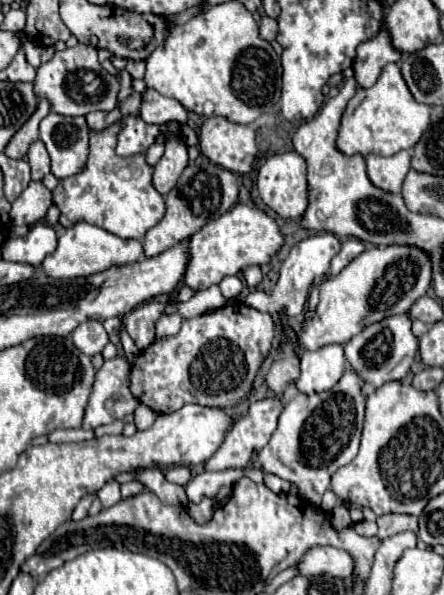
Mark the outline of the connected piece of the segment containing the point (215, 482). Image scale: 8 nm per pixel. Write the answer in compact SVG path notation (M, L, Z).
M225 469L225 471L219 471L219 473L207 471L207 473L201 473L201 475L195 475L189 481L189 485L185 487L185 491L187 491L187 497L189 497L191 503L199 503L203 495L215 497L219 487L233 485L241 477L243 477L243 469Z

